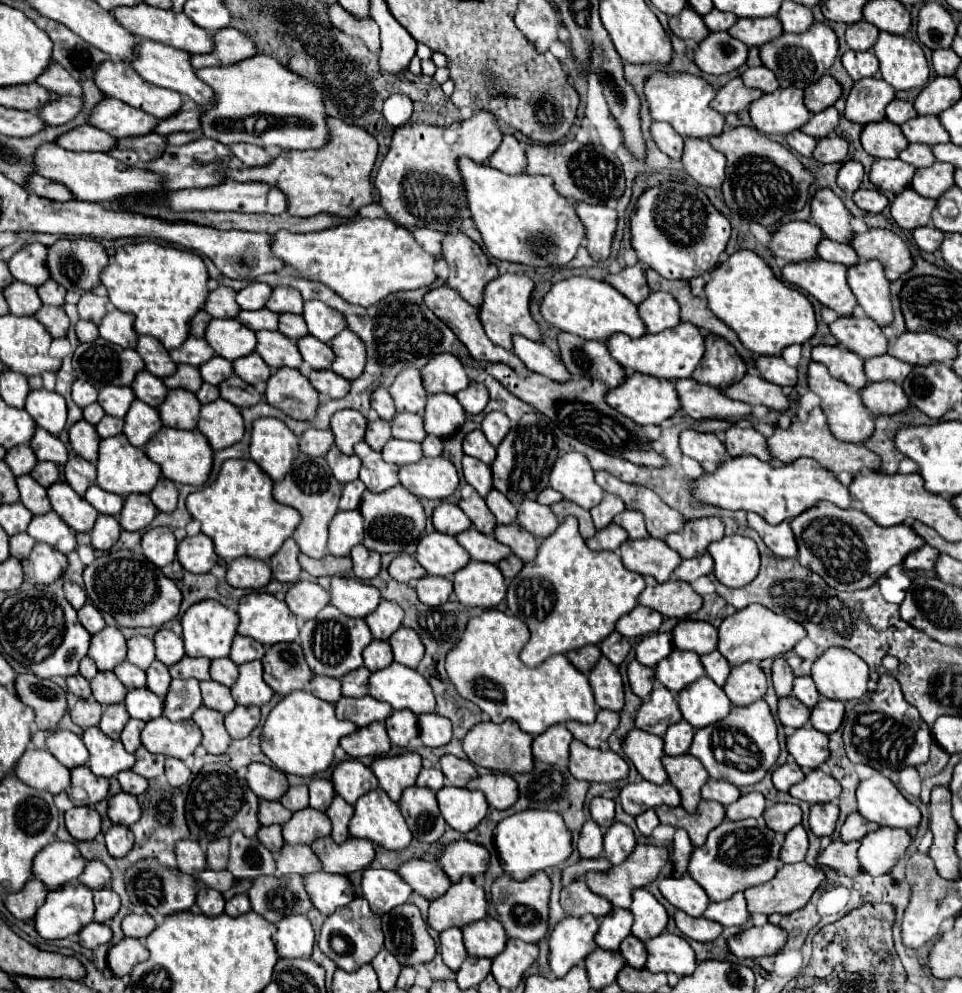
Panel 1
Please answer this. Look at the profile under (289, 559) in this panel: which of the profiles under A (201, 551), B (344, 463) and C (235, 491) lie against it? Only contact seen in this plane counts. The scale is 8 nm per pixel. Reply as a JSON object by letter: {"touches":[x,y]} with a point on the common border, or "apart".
{"A":"apart","B":"apart","C":{"touches":[278,549]}}

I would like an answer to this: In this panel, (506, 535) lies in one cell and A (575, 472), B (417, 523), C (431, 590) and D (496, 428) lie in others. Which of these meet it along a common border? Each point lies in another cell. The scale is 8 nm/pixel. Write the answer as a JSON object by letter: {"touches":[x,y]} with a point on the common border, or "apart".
{"A":"apart","B":"apart","C":"apart","D":"apart"}

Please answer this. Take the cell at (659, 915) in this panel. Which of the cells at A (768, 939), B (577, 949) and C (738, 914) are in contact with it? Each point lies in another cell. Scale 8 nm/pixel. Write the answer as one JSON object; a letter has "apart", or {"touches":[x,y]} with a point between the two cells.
{"A":"apart","B":"apart","C":"apart"}

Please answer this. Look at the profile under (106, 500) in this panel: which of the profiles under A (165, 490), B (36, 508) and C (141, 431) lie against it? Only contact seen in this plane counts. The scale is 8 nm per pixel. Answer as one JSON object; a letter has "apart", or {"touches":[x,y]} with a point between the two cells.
{"A":"apart","B":"apart","C":"apart"}

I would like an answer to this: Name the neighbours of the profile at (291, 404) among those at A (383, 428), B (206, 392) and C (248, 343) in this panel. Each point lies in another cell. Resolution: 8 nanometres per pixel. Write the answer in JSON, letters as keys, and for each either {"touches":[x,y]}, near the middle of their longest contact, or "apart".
{"A":"apart","B":"apart","C":"apart"}

